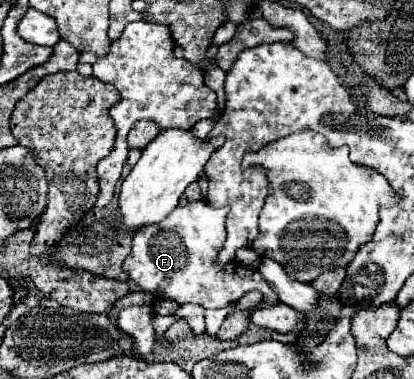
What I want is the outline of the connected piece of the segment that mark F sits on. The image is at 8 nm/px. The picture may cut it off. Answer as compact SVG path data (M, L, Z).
M188 202L186 206L176 206L176 210L172 210L162 222L142 226L134 234L132 254L124 262L124 272L142 290L162 290L164 300L174 300L178 304L222 308L250 290L262 292L268 306L276 304L278 296L270 290L270 284L262 278L262 274L258 274L258 270L252 272L236 262L214 262L226 242L226 214L226 208L214 208L206 202Z

